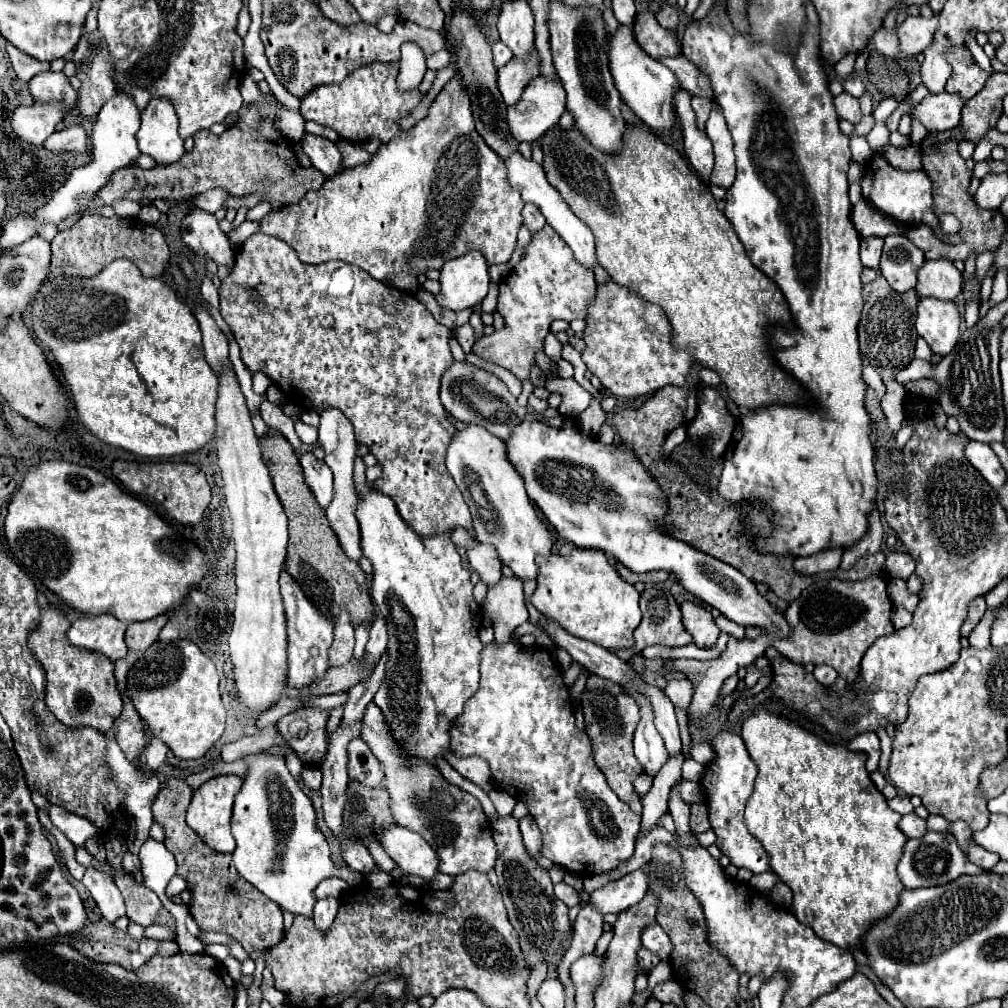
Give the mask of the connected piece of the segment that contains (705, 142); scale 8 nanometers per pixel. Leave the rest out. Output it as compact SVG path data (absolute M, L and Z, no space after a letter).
M678 91L674 97L676 111L682 121L682 133L684 133L684 151L686 159L692 165L692 169L706 181L710 183L712 167L714 167L714 153L712 153L712 141L708 139L706 133L700 133L696 129L696 115L690 107L690 93L688 91Z

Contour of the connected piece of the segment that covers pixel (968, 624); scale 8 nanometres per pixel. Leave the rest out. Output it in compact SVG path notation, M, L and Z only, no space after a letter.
M976 597L976 599L970 603L970 607L968 607L968 617L966 617L964 625L962 625L962 637L968 637L968 635L972 633L972 629L974 629L974 627L978 625L978 621L982 619L984 611L986 611L986 601L984 601L984 597Z

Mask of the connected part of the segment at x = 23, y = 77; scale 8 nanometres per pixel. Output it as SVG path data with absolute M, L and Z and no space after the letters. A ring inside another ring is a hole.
M10 43L6 45L6 53L8 53L10 65L12 65L16 77L18 77L20 81L24 81L24 83L28 83L34 75L44 73L44 71L50 69L50 63L40 63L40 61L28 57L26 53L22 53L20 49L16 49L16 47L10 45Z

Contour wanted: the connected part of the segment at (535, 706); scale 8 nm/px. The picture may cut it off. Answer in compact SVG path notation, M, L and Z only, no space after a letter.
M516 641L504 645L490 643L482 651L480 673L482 679L478 693L466 701L464 713L450 729L452 751L460 757L478 755L490 763L496 787L528 805L530 815L542 831L542 855L552 859L556 865L582 875L582 871L610 871L620 861L630 859L642 817L632 813L632 809L616 797L602 777L602 771L592 761L590 739L574 725L576 719L570 707L570 695L554 655L542 647L524 647Z

